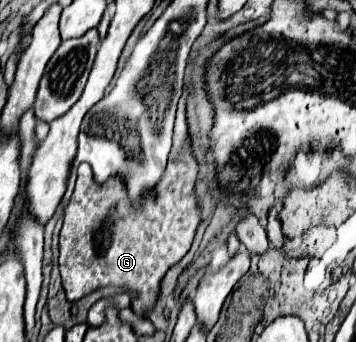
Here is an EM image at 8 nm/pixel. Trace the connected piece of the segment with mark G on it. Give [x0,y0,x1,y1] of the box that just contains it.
[59,92,199,318]

